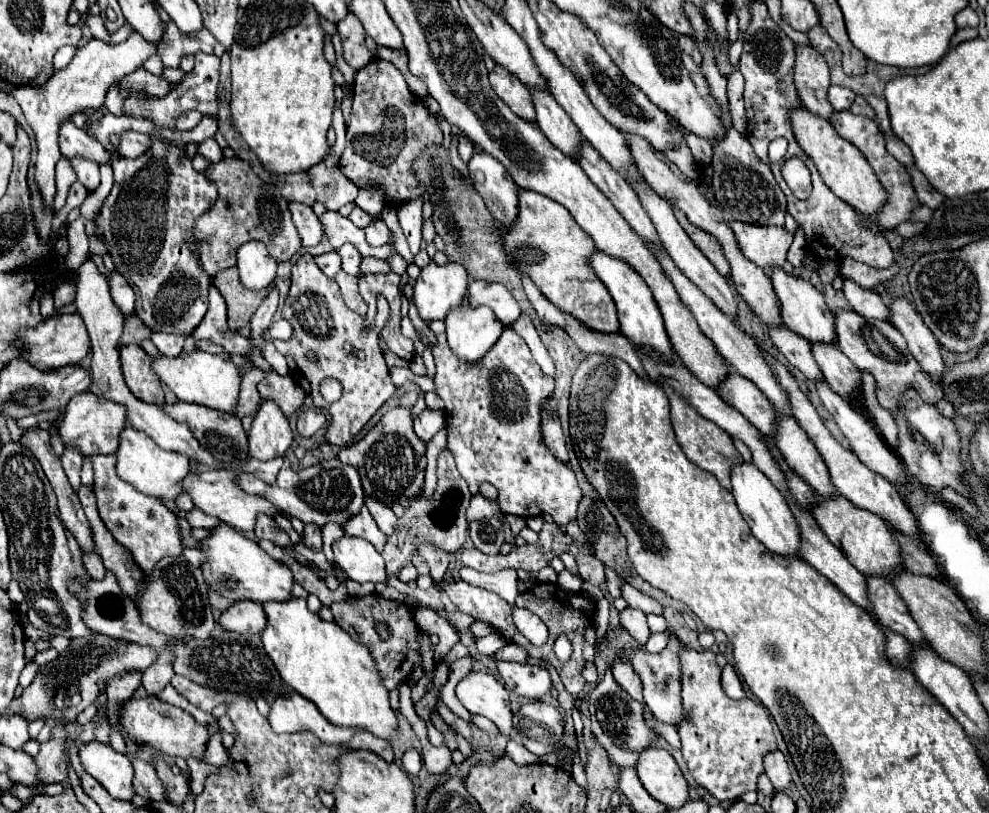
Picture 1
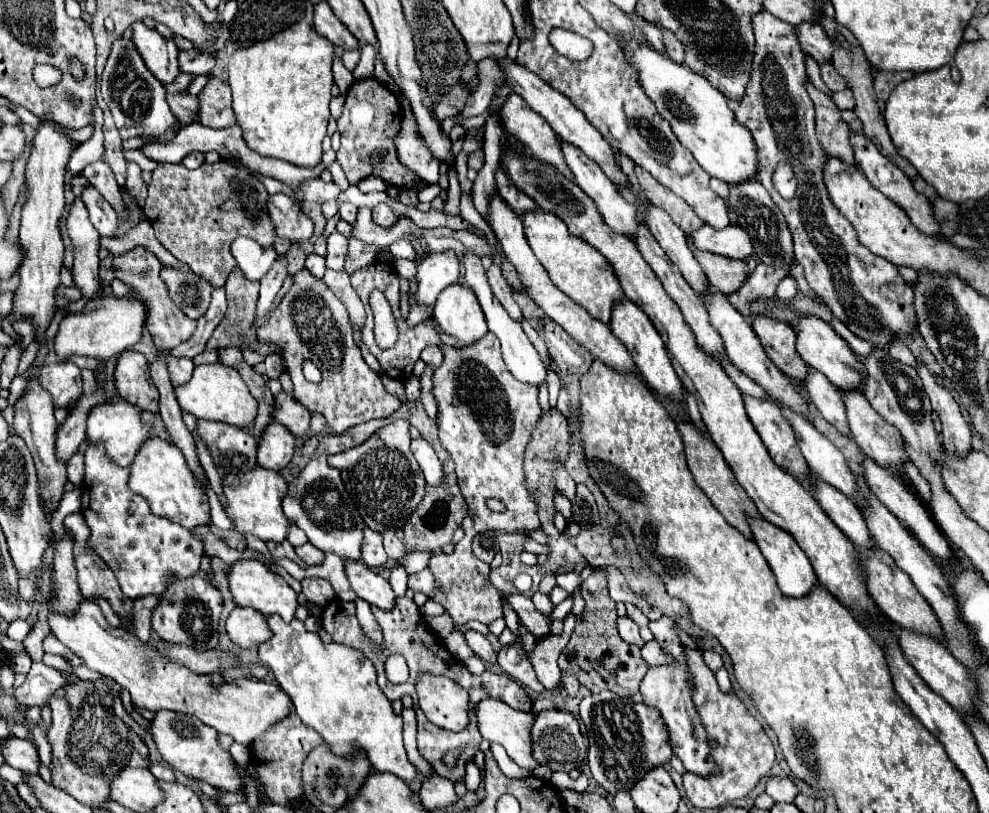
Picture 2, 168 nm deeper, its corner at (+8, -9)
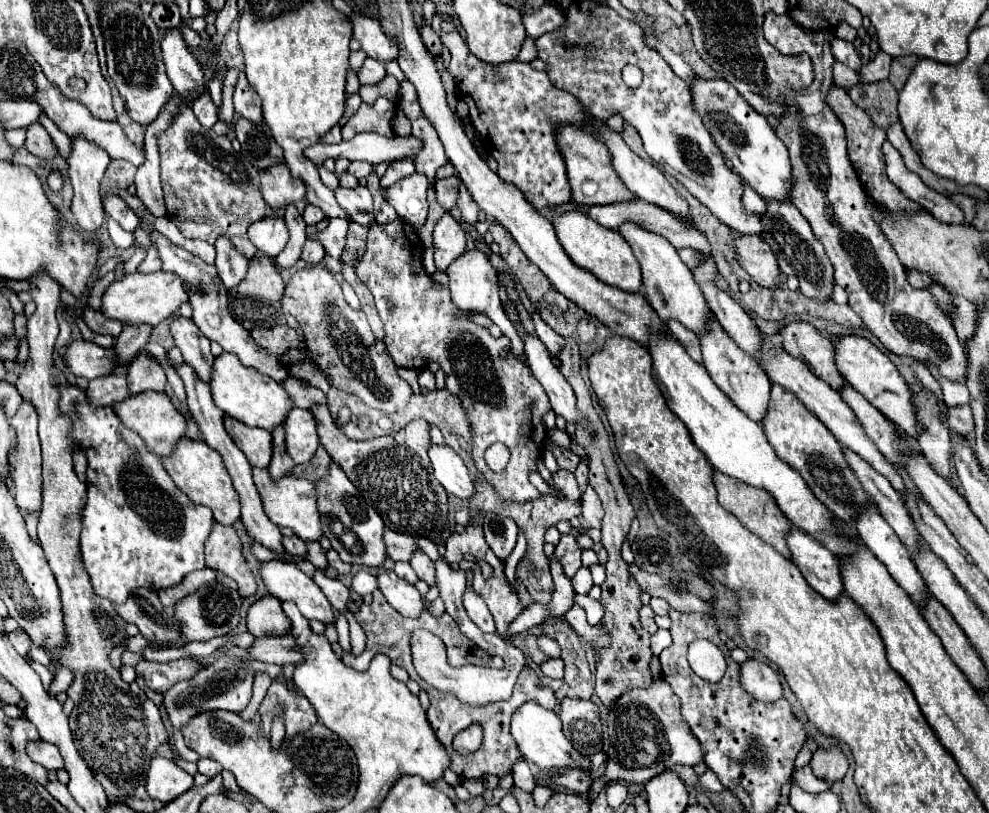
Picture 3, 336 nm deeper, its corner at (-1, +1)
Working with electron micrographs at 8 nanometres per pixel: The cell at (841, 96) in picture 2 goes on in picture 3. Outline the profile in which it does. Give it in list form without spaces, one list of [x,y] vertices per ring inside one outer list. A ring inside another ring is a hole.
[[[878,52],[874,56],[874,60],[862,64],[860,72],[858,72],[858,78],[862,84],[868,84],[868,82],[880,82],[880,80],[886,80],[888,78],[888,70],[890,70],[890,62],[892,58],[886,54],[886,52]]]

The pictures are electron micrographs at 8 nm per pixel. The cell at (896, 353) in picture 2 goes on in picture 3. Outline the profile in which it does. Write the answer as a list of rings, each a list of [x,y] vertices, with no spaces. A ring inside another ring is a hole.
[[[926,362],[930,374],[938,380],[938,384],[942,386],[942,392],[944,392],[944,402],[946,406],[956,406],[956,404],[968,404],[970,400],[970,394],[968,394],[968,388],[962,384],[962,382],[954,382],[954,380],[948,380],[944,376],[940,376],[940,372],[936,370],[936,366],[932,362]]]

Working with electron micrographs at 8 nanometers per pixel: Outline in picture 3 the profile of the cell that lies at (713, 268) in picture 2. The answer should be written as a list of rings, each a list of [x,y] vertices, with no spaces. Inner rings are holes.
[[[738,236],[732,246],[738,264],[750,274],[754,282],[766,288],[778,286],[780,270],[776,264],[776,256],[760,236]]]

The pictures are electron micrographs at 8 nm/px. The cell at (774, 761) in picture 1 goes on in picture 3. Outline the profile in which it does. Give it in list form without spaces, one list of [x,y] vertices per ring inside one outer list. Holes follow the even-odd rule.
[[[806,764],[802,768],[798,768],[794,774],[792,774],[792,782],[798,784],[802,790],[806,792],[826,792],[832,784],[826,782],[826,780],[818,780],[814,774],[812,774],[812,768]]]

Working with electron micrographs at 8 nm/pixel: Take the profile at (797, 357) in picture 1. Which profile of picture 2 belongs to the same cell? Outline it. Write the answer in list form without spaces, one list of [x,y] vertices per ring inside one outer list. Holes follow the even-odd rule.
[[[809,368],[809,376],[805,380],[805,388],[811,396],[811,402],[817,406],[817,410],[821,412],[821,416],[833,424],[841,434],[849,436],[849,424],[847,424],[847,416],[845,416],[845,406],[843,406],[843,398],[839,394],[839,390],[817,370]]]

